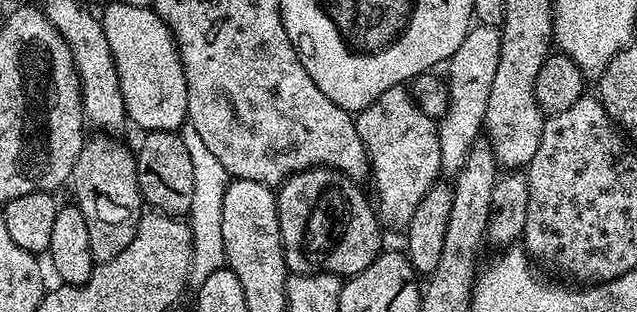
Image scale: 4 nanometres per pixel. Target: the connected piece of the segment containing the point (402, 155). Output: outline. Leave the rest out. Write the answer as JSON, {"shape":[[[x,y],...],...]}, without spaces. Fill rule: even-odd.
{"shape":[[[404,86],[386,90],[386,94],[370,102],[370,106],[355,113],[354,119],[358,138],[362,138],[362,146],[368,155],[370,181],[376,187],[379,219],[385,225],[407,226],[418,204],[426,198],[427,192],[442,174],[437,121],[420,112],[416,99]]]}

